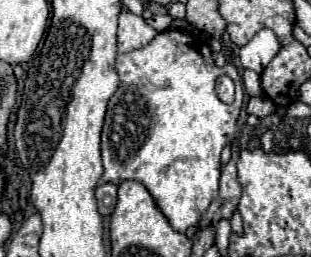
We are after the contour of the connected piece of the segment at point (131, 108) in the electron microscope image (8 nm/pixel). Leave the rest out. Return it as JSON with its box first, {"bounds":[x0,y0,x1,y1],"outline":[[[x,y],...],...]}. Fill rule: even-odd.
{"bounds":[98,29,244,233],"outline":[[[166,29],[158,33],[148,45],[128,53],[120,53],[116,57],[116,71],[120,75],[120,85],[108,103],[106,121],[102,129],[104,173],[98,179],[98,185],[120,185],[128,179],[140,181],[152,193],[156,205],[166,215],[170,225],[176,231],[184,233],[188,227],[198,225],[202,213],[218,195],[220,153],[228,143],[236,139],[238,133],[236,123],[244,97],[242,75],[232,63],[218,67],[212,59],[210,47],[198,47],[188,33],[178,29]],[[220,75],[230,75],[236,83],[236,99],[232,105],[222,103],[214,93],[214,83]]]}

